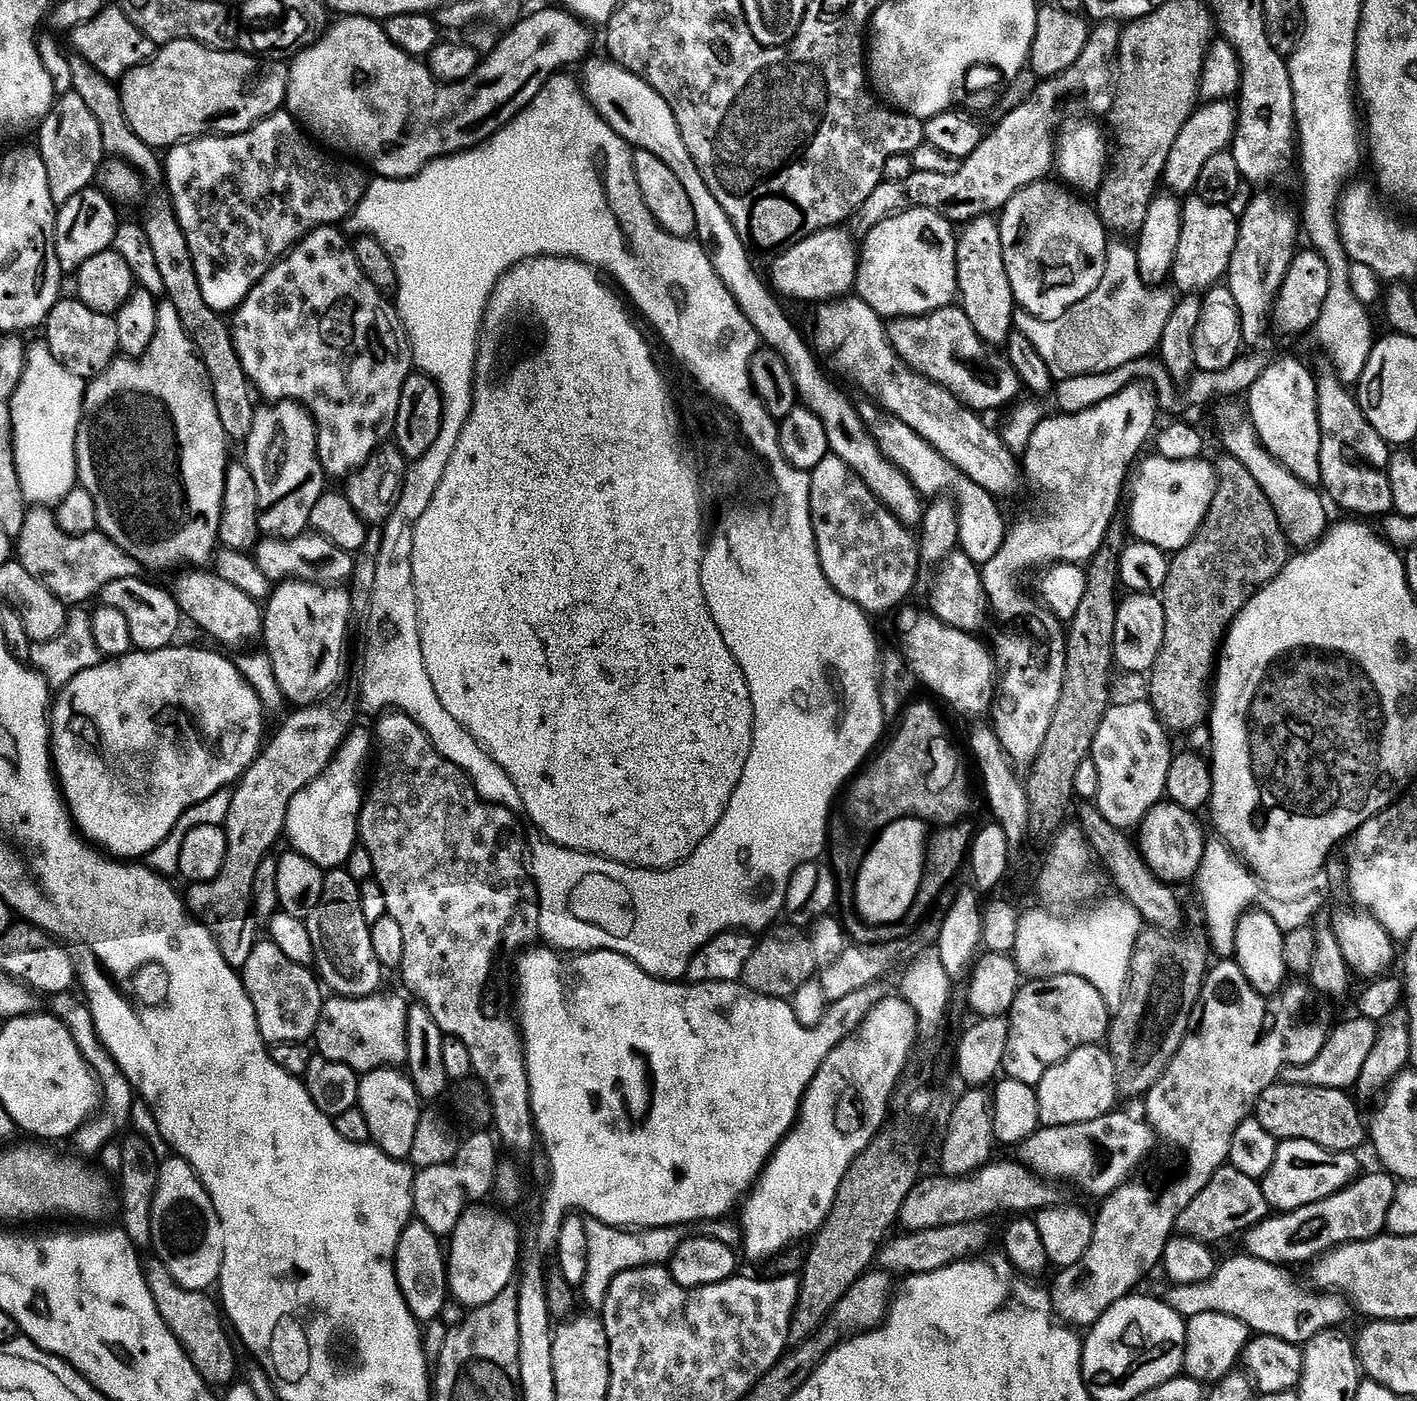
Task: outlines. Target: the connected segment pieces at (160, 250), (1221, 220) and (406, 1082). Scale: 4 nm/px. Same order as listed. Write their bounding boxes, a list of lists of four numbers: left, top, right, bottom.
[[144,195,257,441],[1171,199,1240,294],[358,1068,422,1160]]

